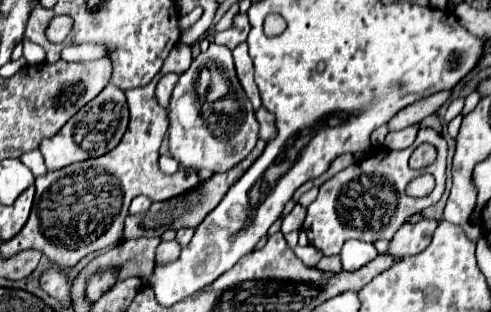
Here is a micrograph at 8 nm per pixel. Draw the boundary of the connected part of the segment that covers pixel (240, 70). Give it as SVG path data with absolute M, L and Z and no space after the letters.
M241 43L233 49L233 61L235 61L237 79L243 87L243 91L247 93L253 107L259 109L261 99L259 99L259 89L255 87L255 81L253 81L253 65L251 65L251 57L249 57L249 51L247 51L247 43Z

